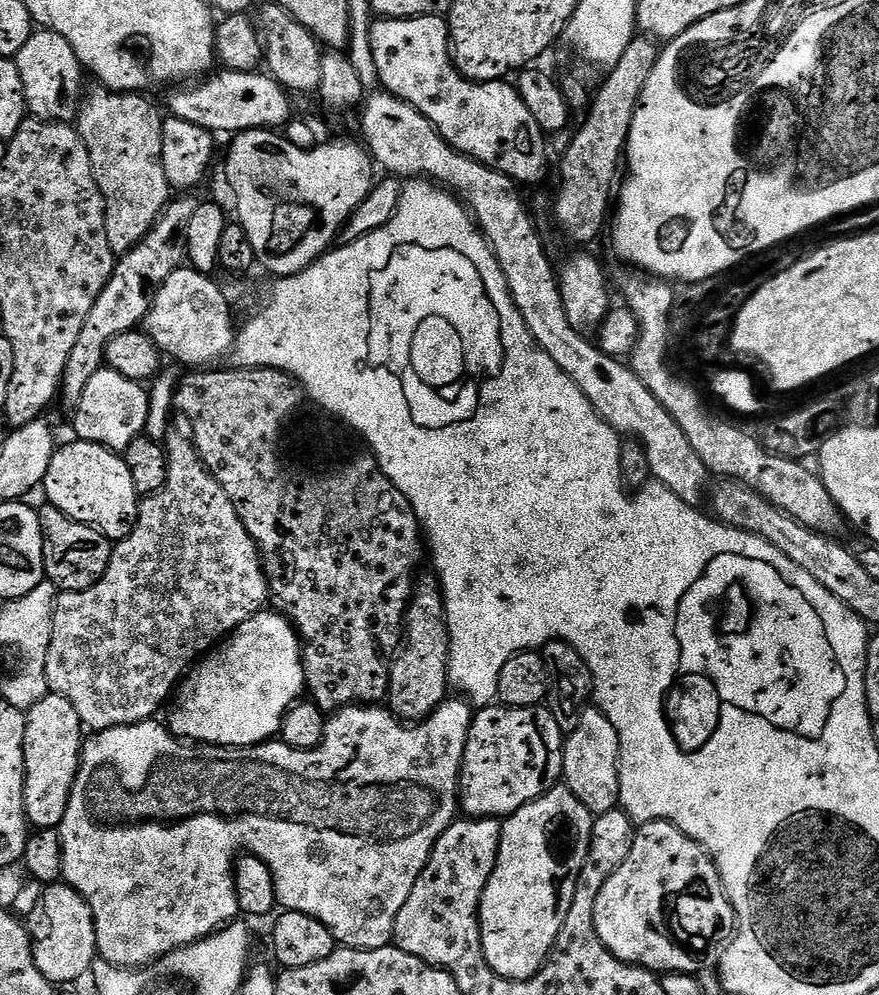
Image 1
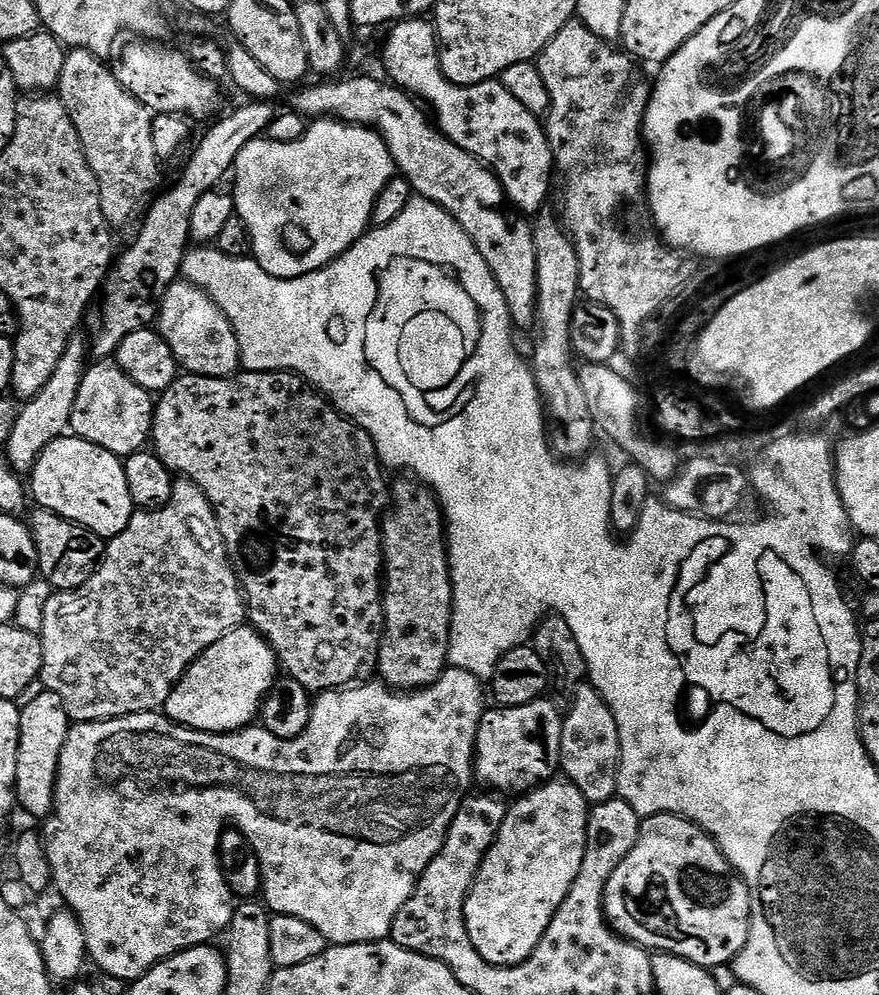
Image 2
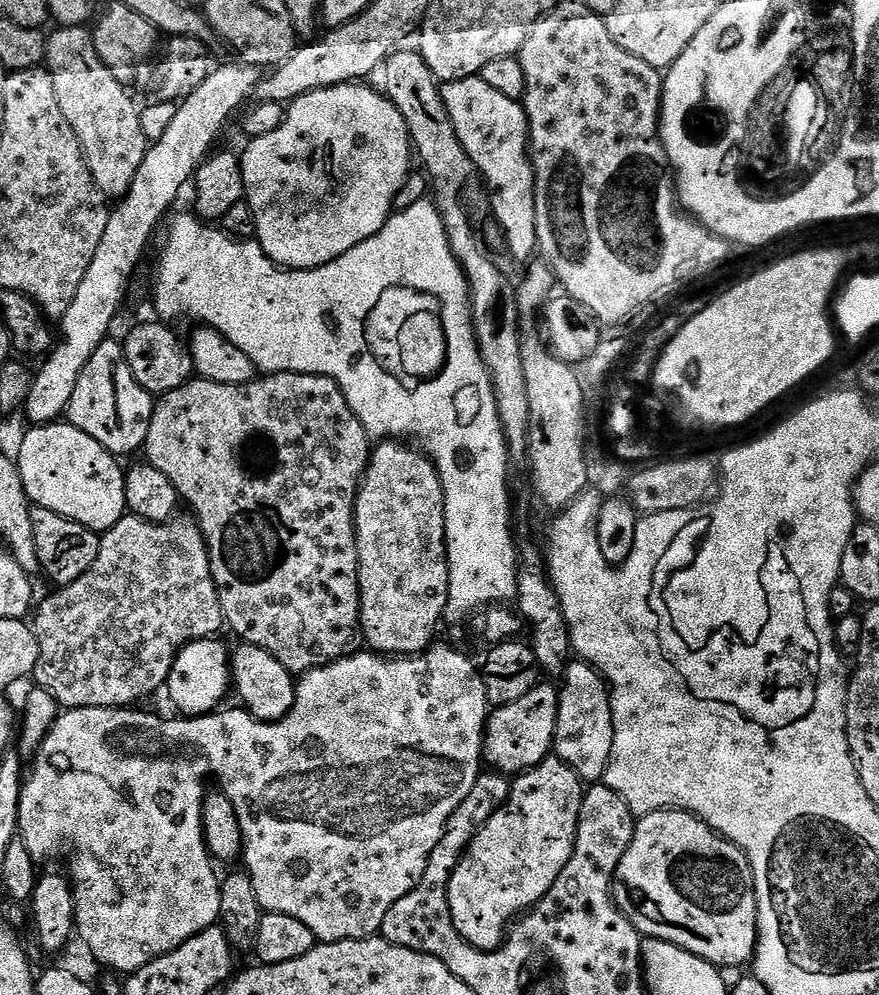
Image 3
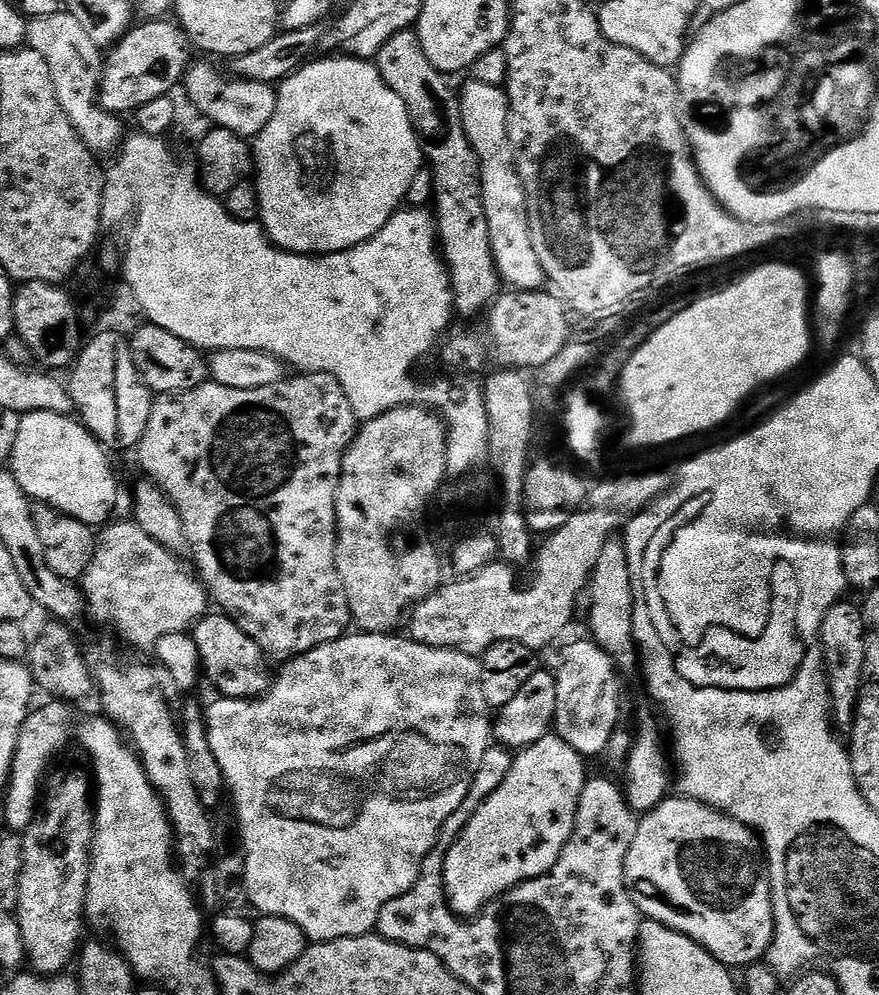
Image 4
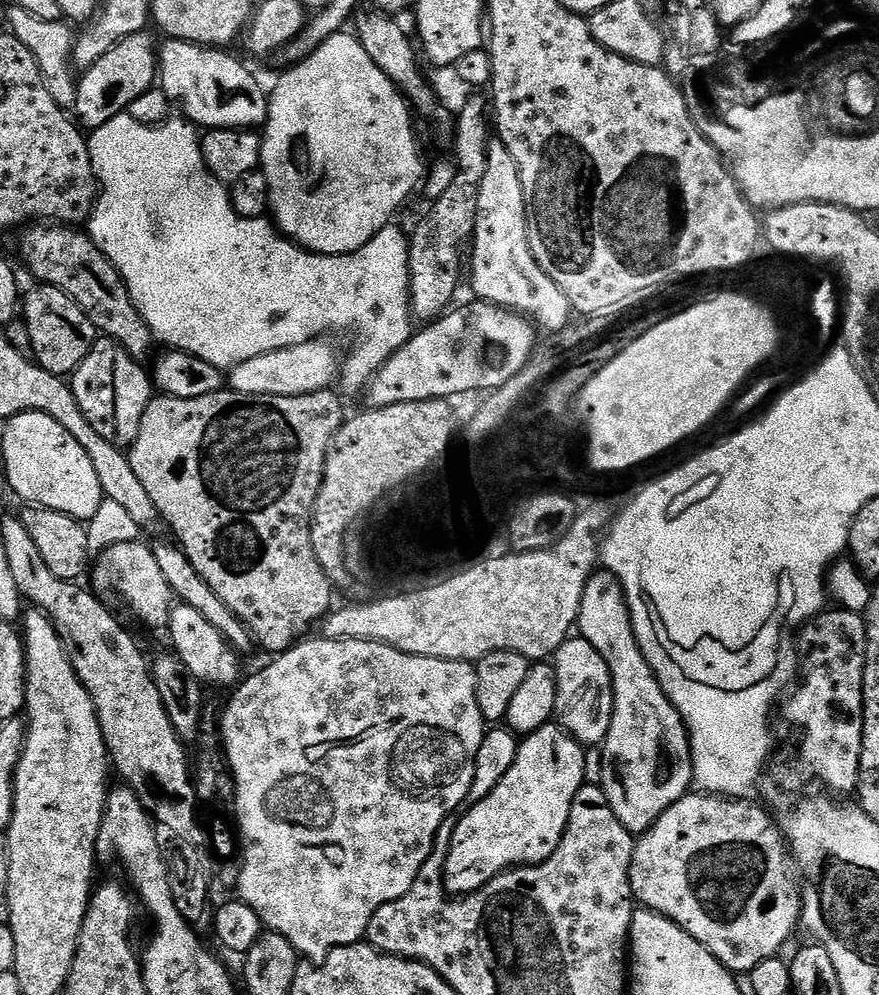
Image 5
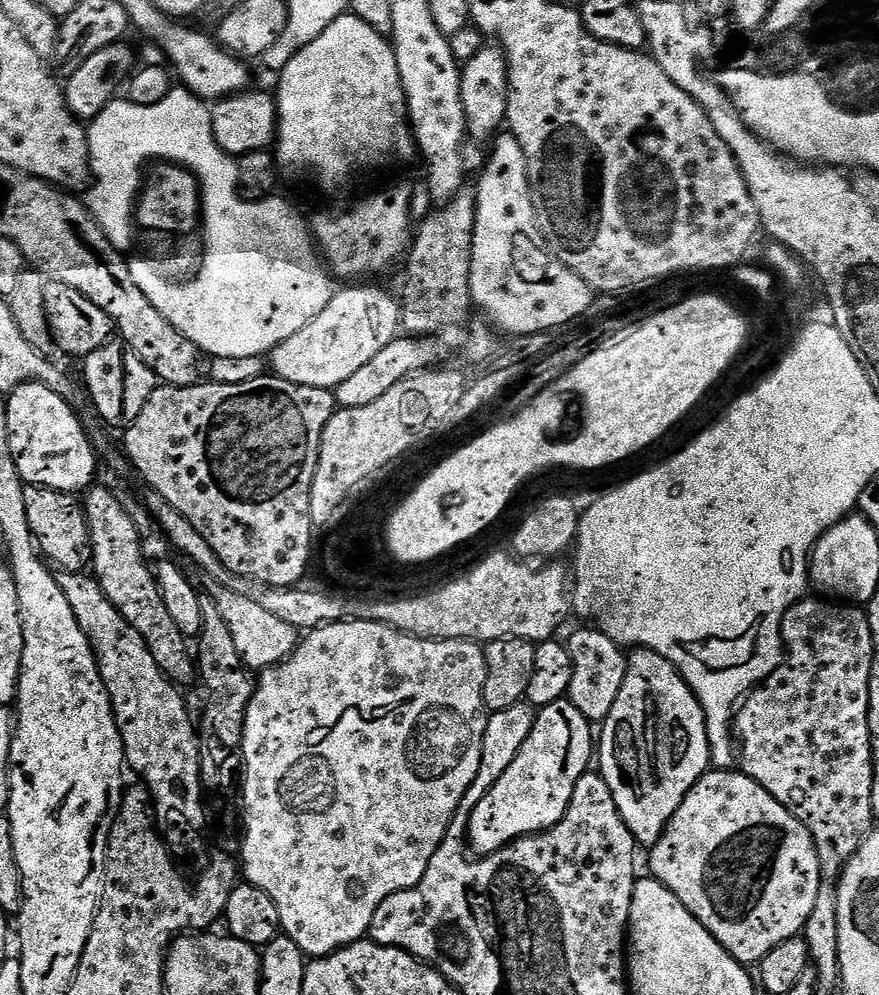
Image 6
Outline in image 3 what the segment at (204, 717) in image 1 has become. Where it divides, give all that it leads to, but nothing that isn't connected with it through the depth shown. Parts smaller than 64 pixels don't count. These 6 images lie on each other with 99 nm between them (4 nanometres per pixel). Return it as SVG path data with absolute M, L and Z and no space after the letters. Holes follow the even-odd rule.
M220 638L191 640L186 647L180 649L174 666L168 675L166 693L177 708L177 713L185 717L207 716L221 707L224 695L230 692L232 683L232 662L230 648Z

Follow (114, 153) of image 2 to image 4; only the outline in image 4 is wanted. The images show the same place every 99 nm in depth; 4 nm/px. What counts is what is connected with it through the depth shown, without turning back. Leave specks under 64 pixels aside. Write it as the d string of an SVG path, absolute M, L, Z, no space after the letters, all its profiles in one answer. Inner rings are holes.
M62 10L58 14L50 14L50 18L28 20L27 47L46 58L46 66L50 66L50 78L54 82L54 94L58 94L58 106L62 106L66 118L70 118L70 126L74 126L84 145L97 154L108 152L112 147L115 149L125 135L124 124L120 121L123 119L107 112L98 103L104 79L105 57L101 48L90 42L78 18Z

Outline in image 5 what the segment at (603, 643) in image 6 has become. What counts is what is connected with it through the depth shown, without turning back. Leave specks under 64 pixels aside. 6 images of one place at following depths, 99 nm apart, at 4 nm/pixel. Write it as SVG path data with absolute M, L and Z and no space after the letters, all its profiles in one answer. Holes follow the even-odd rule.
M576 634L565 640L561 648L556 649L554 667L558 682L556 716L559 723L581 744L603 745L614 714L611 666L604 652L583 634Z

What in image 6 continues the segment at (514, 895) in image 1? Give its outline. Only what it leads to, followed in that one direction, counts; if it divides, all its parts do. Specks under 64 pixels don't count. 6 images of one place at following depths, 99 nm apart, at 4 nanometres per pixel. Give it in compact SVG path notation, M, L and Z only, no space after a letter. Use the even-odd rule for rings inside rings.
M567 698L550 702L550 706L537 711L534 730L530 730L530 738L522 742L522 750L518 750L514 762L510 762L506 774L502 774L502 778L498 778L498 782L490 786L490 794L486 794L486 798L482 798L482 802L478 802L478 806L474 806L470 814L466 840L477 857L494 854L524 836L550 832L555 824L562 822L574 798L574 786L578 786L578 782L589 771L588 763L591 760L593 763L594 760L592 728L593 725L584 717L582 710L578 710L578 706L574 706Z

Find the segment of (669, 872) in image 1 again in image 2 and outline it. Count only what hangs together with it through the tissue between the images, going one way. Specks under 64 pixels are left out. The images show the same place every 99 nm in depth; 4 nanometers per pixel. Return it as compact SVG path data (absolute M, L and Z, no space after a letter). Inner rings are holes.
M669 812L650 816L640 825L634 850L630 850L630 854L622 858L622 866L610 874L610 882L604 891L604 914L619 936L641 948L656 954L677 956L700 968L720 970L725 967L723 964L731 965L735 961L746 946L750 930L752 899L743 880L724 877L731 877L733 872L720 847L693 820L671 816Z

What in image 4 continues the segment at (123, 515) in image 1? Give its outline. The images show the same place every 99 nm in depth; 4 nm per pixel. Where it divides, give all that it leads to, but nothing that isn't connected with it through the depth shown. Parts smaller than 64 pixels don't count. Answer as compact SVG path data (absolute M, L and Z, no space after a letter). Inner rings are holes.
M25 412L21 415L18 438L12 448L10 470L14 478L18 478L18 486L22 486L29 500L48 504L89 526L104 526L113 519L112 511L116 508L116 476L112 473L112 464L107 455L109 453L104 445L79 419L56 412Z

